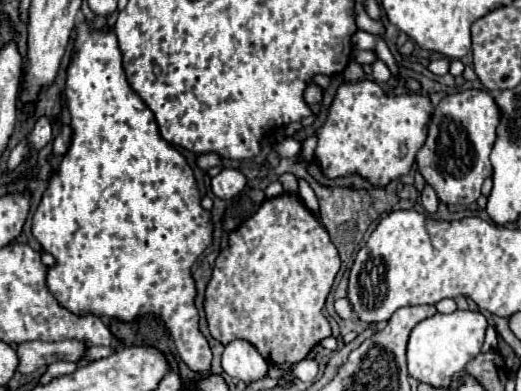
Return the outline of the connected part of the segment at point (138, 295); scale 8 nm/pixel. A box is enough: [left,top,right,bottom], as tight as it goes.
[31,22,211,372]

